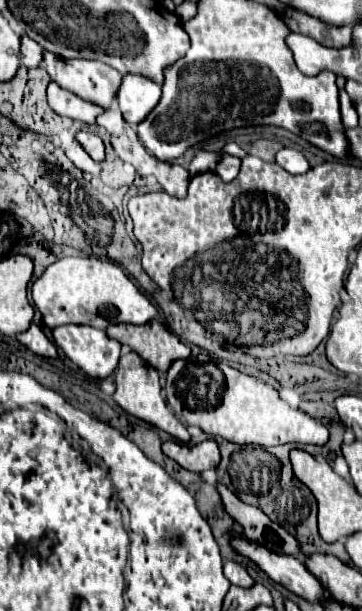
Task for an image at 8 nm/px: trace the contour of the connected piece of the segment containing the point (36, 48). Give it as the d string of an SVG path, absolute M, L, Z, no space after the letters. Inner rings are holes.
M22 36L22 46L20 46L20 62L28 68L38 68L42 62L42 46L30 40L28 36Z

